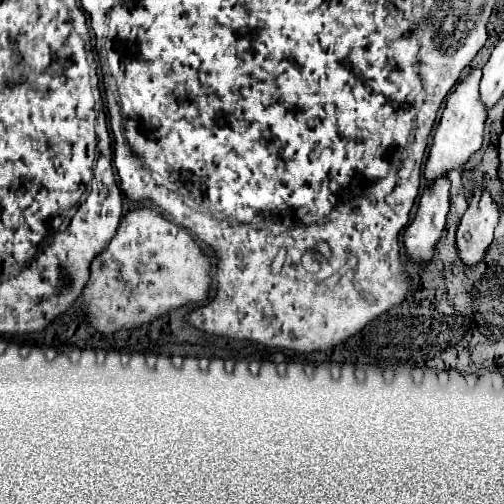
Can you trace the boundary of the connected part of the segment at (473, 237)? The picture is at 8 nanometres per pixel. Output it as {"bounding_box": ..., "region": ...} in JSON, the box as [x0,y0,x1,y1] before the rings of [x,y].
{"bounding_box":[457,189,499,265],"region":[[[475,189],[469,209],[465,211],[457,229],[457,253],[463,265],[477,265],[485,259],[493,243],[493,231],[499,223],[499,207],[489,191]]]}

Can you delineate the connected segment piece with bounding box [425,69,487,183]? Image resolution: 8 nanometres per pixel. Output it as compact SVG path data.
M473 69L471 75L457 85L457 89L447 97L445 111L437 125L433 145L429 149L429 159L425 163L425 179L433 183L435 179L449 175L451 171L461 171L473 153L477 153L483 145L483 123L487 119L487 111L479 101L479 79L481 69Z

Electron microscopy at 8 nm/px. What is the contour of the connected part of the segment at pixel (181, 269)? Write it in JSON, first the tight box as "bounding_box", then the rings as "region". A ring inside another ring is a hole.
{"bounding_box":[81,207,211,335],"region":[[[137,207],[129,211],[109,245],[91,261],[91,277],[81,291],[81,311],[87,319],[87,325],[101,335],[109,335],[123,329],[137,329],[149,325],[161,315],[185,307],[189,303],[203,303],[209,297],[211,287],[211,263],[203,255],[199,243],[189,235],[187,229],[167,221],[161,213],[150,207]]]}

